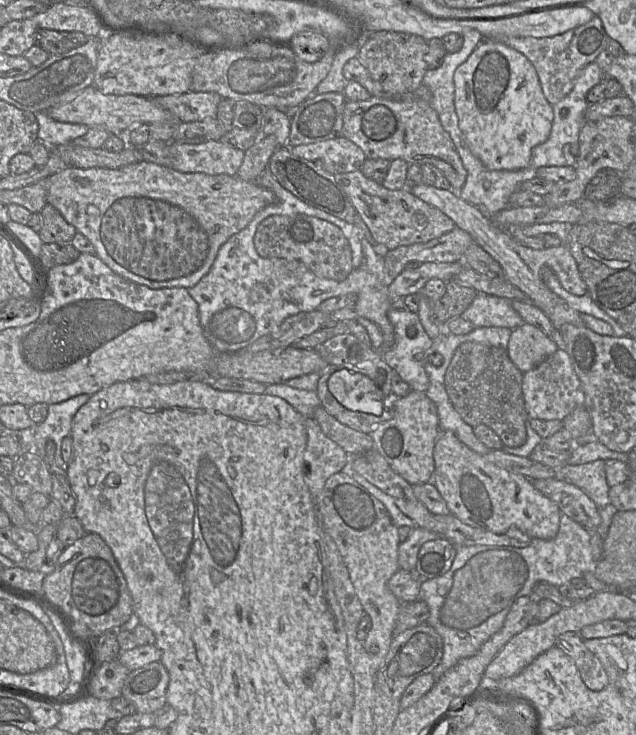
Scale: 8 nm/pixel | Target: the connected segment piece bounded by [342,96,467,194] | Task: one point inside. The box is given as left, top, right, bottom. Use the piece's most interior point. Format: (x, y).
(388, 128)

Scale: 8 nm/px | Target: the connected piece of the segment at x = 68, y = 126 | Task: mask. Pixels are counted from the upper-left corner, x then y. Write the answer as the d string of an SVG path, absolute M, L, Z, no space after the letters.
M37 112L35 117L39 125L38 141L48 145L51 149L72 142L89 130L89 127L84 124L58 122L47 112Z

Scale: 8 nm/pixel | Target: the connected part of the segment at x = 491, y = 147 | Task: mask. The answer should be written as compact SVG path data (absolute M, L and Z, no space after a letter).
M483 40L456 69L454 84L459 128L471 152L490 170L528 167L532 149L549 138L554 117L529 59L503 43Z

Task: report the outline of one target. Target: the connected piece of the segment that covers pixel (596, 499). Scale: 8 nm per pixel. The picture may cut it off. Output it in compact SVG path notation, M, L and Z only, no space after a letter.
M595 460L580 465L567 464L555 470L555 479L569 482L580 488L597 508L610 504L610 487L606 481L604 460Z

